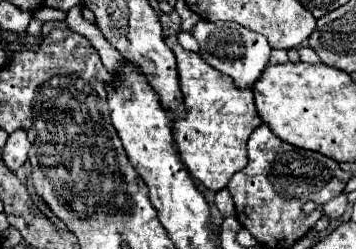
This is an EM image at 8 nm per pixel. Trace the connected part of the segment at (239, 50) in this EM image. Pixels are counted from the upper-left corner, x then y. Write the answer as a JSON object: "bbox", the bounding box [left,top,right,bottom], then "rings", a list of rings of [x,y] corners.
{"bbox":[193,19,271,89],"rings":[[[201,19],[193,29],[193,37],[199,41],[201,59],[207,61],[217,71],[221,71],[225,75],[231,75],[239,89],[251,87],[261,77],[263,69],[267,67],[269,53],[271,53],[271,47],[269,47],[267,39],[259,33],[253,33],[253,31],[241,27],[241,25],[235,25],[235,23],[209,23],[209,21]]]}

